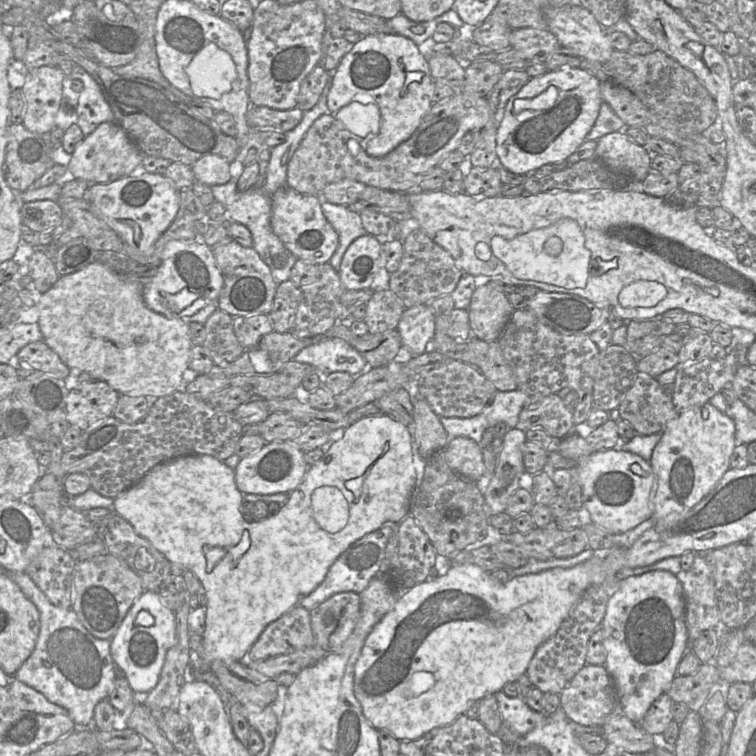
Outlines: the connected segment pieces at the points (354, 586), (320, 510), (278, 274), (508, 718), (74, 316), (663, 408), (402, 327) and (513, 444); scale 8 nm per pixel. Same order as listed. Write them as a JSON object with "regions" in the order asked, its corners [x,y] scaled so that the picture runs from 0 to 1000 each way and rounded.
{"regions":[[[[511,690],[503,700],[487,705],[467,718],[435,751],[429,767],[409,787],[402,790],[396,800],[411,808],[438,788],[466,782],[476,786],[492,765],[500,761],[507,739],[511,737],[511,722],[526,693]]],[[[443,643],[418,646],[411,656],[415,685],[423,698],[444,705],[452,701],[462,688],[462,665]]],[[[306,235],[295,245],[279,246],[286,266],[294,269],[300,279],[300,290],[324,298],[332,307],[335,328],[344,337],[345,343],[357,354],[362,372],[369,376],[384,370],[386,353],[394,341],[381,331],[358,300],[358,259],[348,250],[332,249],[327,253],[316,253],[313,235]]],[[[664,913],[653,918],[668,959],[687,976],[720,958],[722,944],[702,938],[688,921],[673,922]]],[[[124,345],[95,362],[79,365],[75,373],[57,388],[48,402],[52,409],[50,429],[57,443],[57,451],[77,468],[91,487],[104,487],[110,492],[116,492],[123,501],[139,504],[159,521],[171,524],[201,522],[209,526],[225,522],[239,515],[250,500],[250,479],[255,458],[251,448],[250,427],[239,421],[220,421],[197,409],[189,397],[189,376],[181,368],[168,366],[164,361],[169,360],[152,360],[138,349]]],[[[847,493],[816,542],[821,554],[832,558],[844,575],[876,573],[885,557],[897,549],[889,525],[880,521],[869,501]]],[[[557,402],[536,409],[525,437],[532,456],[545,470],[557,470],[569,459],[575,443],[575,419],[566,402]]],[[[684,565],[668,574],[655,624],[640,652],[646,681],[668,677],[673,659],[688,646],[687,635],[694,623],[690,591],[696,583],[694,571]]]]}

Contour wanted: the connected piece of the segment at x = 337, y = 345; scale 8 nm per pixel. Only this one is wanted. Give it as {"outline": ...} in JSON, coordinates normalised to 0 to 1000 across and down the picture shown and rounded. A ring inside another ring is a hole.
{"outline":[[[451,447],[426,448],[401,460],[388,476],[414,483],[426,493],[476,492],[485,481],[484,475],[462,454]]]}

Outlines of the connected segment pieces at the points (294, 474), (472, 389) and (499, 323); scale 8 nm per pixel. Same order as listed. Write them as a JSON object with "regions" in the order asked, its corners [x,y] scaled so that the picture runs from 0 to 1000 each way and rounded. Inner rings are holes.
{"regions":[[[[385,582],[351,586],[343,595],[321,604],[310,620],[313,646],[321,653],[385,652],[399,639],[407,622],[402,599]]],[[[599,475],[552,499],[554,524],[561,526],[581,552],[623,553],[651,530],[657,515],[630,485]]],[[[653,373],[631,380],[619,407],[624,446],[657,451],[679,413],[671,389]]]]}

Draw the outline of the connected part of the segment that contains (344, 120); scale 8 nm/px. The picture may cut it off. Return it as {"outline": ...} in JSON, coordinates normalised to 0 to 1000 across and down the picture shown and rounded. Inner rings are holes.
{"outline":[[[468,134],[439,151],[458,172],[478,183],[489,176],[499,179],[501,175],[503,146],[497,138],[479,138]]]}

